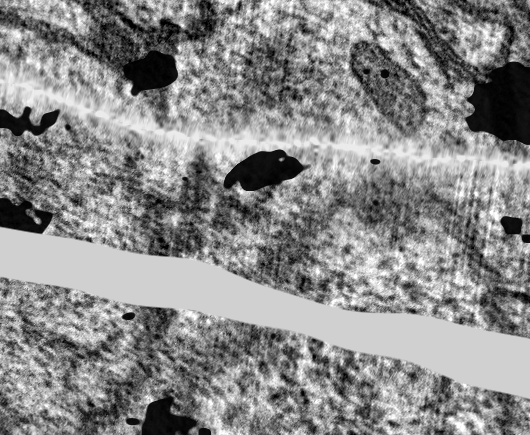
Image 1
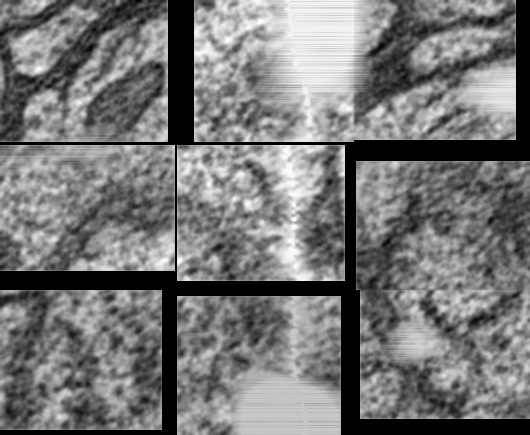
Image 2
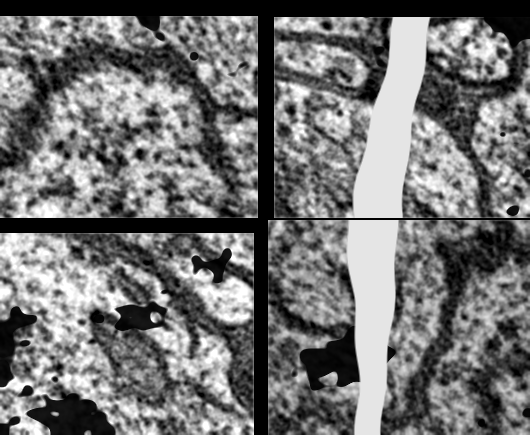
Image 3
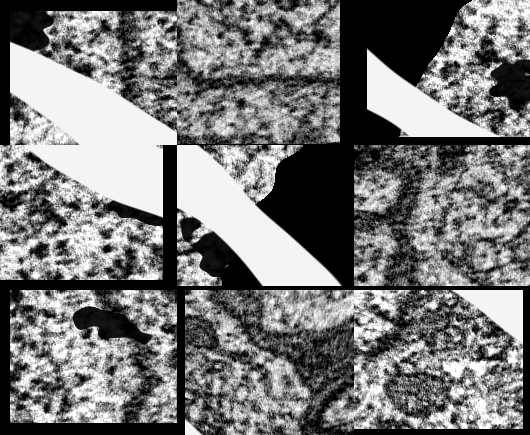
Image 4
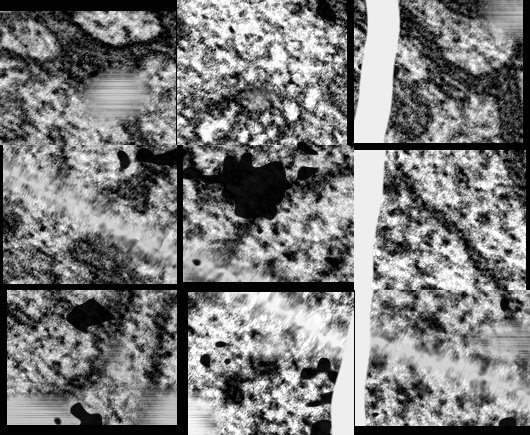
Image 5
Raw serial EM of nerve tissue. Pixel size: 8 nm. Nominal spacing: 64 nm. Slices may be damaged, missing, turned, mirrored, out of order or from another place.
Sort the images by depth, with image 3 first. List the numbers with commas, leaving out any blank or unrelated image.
3, 2, 1, 5, 4

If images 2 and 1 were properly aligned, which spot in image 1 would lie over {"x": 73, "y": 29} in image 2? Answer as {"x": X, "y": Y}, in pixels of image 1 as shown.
{"x": 439, "y": 18}

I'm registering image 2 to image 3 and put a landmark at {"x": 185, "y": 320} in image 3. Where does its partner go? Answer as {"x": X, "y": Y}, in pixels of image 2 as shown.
{"x": 74, "y": 73}

